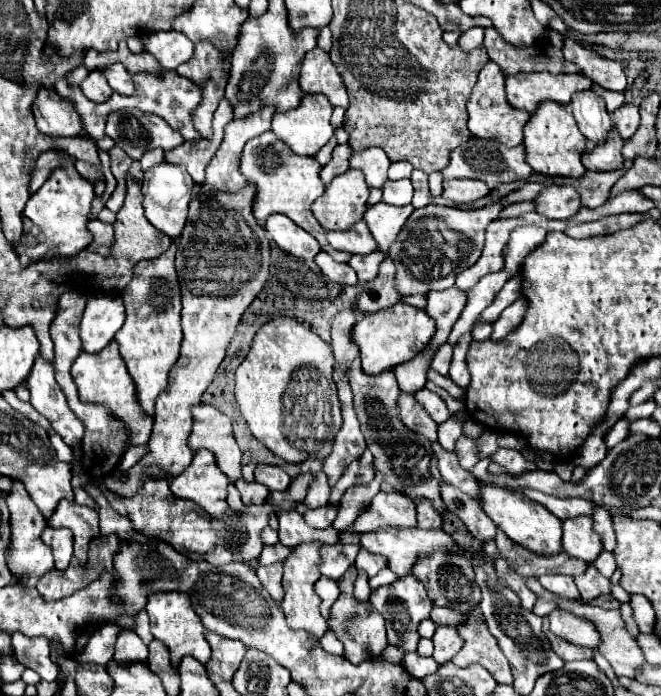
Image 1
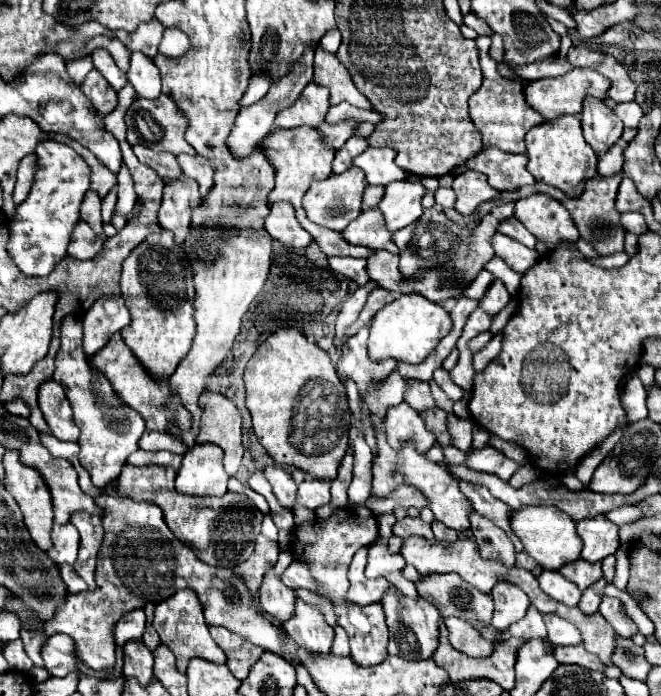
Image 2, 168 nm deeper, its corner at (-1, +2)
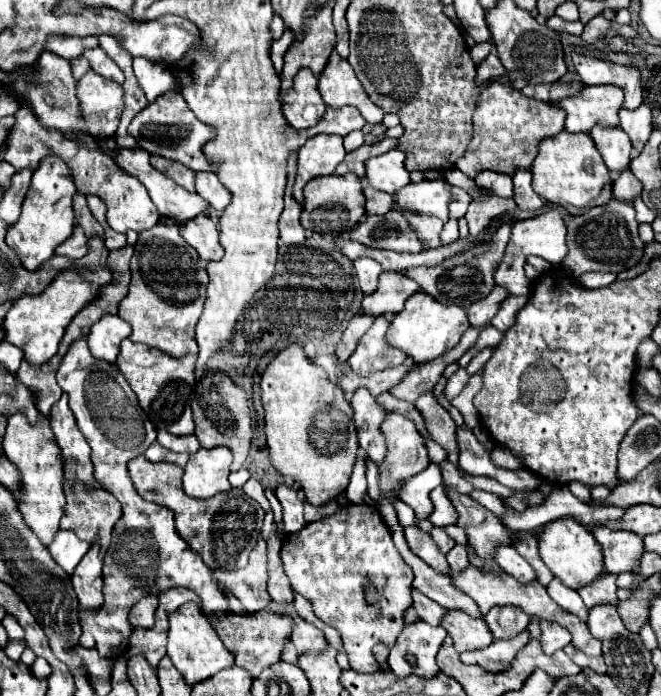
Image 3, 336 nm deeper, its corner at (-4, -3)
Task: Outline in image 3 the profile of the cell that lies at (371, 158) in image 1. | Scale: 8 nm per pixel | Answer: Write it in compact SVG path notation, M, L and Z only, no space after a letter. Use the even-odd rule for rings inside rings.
M391 149L389 153L371 157L365 163L367 183L373 189L379 189L379 191L393 195L397 189L411 183L409 171L405 169L403 159L405 159L405 153L401 153L399 149Z

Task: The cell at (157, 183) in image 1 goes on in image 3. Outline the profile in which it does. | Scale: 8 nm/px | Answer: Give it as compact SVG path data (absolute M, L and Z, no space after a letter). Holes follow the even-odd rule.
M201 213L185 223L179 223L179 233L185 243L199 253L203 261L223 257L223 249L219 245L217 219L213 219L209 213Z

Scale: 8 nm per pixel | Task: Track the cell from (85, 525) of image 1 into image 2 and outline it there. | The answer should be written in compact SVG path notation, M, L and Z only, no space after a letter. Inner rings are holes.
M74 514L70 522L80 532L80 550L78 550L78 560L74 562L74 570L88 584L88 590L94 590L96 588L96 582L94 582L96 556L104 538L102 522L98 516L90 516L90 514Z

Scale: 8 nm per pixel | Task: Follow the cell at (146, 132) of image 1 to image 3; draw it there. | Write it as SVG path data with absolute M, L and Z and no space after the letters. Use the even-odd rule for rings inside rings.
M165 93L149 103L141 113L137 113L129 125L129 135L133 135L137 139L137 145L147 153L175 159L191 171L215 171L201 151L209 137L215 137L215 133L193 115L193 111L179 93Z

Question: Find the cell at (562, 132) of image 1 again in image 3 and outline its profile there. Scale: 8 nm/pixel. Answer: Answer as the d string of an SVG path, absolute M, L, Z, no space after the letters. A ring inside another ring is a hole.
M561 131L557 137L547 137L539 145L539 153L531 167L533 189L549 203L563 205L571 215L583 215L595 205L605 205L611 195L611 175L605 167L593 139L587 133Z

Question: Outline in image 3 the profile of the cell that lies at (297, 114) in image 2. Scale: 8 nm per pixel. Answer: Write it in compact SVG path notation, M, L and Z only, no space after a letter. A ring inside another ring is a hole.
M301 69L293 79L293 89L285 95L283 115L287 123L295 129L313 127L323 117L325 109L327 105L317 89L317 77L309 73L309 69Z

